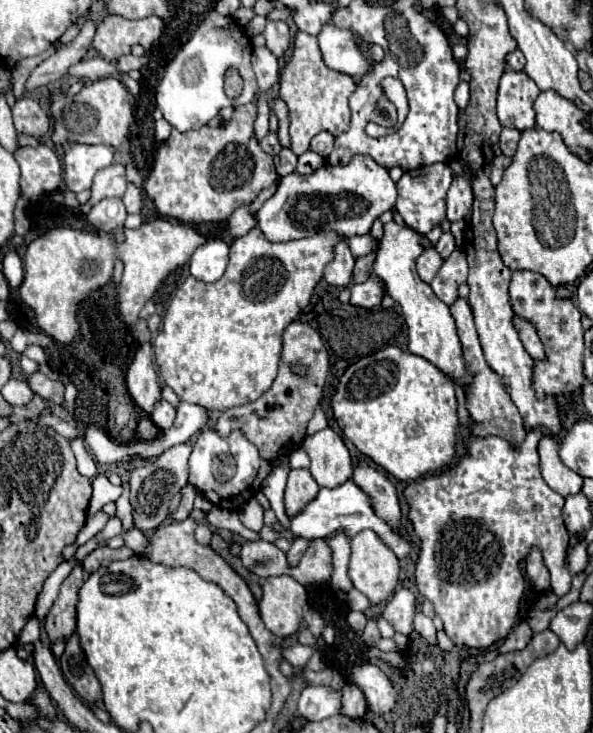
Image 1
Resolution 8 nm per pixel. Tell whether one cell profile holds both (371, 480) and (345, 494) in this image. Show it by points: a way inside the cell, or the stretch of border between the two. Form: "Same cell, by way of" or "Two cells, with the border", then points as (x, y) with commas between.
Two cells, with the border (352, 478), (358, 487), (361, 487), (370, 495), (376, 513), (390, 523), (395, 530), (401, 529)

